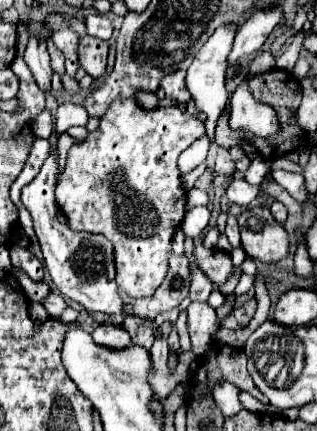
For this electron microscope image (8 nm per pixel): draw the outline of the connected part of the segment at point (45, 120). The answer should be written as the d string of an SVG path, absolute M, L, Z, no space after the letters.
M43 110L31 124L31 130L37 138L49 138L53 134L53 118L47 110Z

